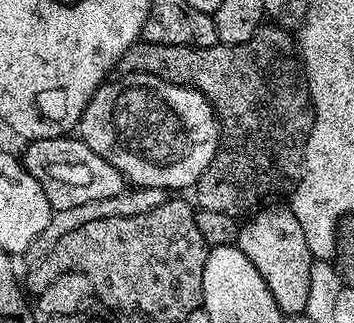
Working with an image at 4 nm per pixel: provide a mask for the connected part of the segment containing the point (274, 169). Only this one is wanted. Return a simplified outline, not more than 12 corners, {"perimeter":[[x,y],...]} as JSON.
{"perimeter":[[143,38],[118,65],[198,90],[220,145],[195,203],[291,197],[316,112],[298,44]]}

